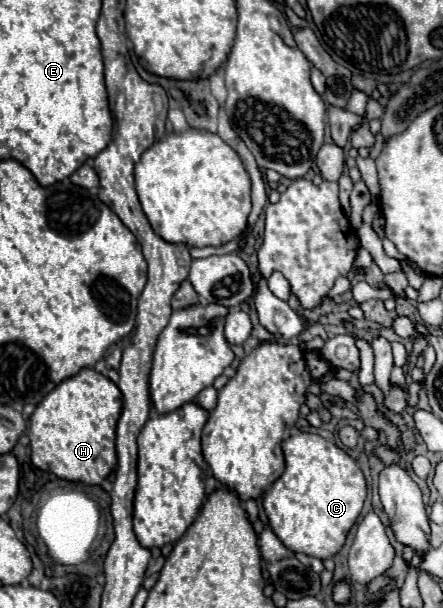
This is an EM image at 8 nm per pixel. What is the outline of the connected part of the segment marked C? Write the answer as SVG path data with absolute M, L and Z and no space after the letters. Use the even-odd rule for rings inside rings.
M300 432L282 442L286 470L264 492L262 506L268 516L268 526L292 552L302 552L314 558L330 558L340 552L346 534L356 524L364 500L366 480L358 464L340 450L334 442L318 434Z

